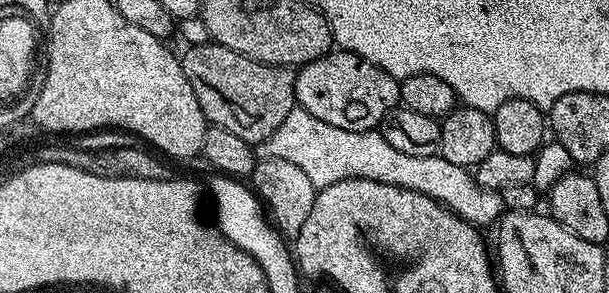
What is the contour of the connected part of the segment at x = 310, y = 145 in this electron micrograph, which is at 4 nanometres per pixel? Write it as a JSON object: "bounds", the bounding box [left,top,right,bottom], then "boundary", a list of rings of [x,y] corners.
{"bounds":[263,106,506,226],"boundary":[[[294,106],[264,140],[263,149],[266,157],[283,159],[299,166],[317,190],[344,180],[374,180],[400,188],[414,188],[416,192],[438,200],[467,223],[478,226],[496,225],[506,211],[500,191],[485,188],[470,169],[455,166],[455,162],[447,162],[447,158],[440,154],[403,154],[377,130],[352,132],[339,130],[339,126],[327,126],[327,122],[319,122],[315,114],[307,114],[307,110],[299,106]]]}

